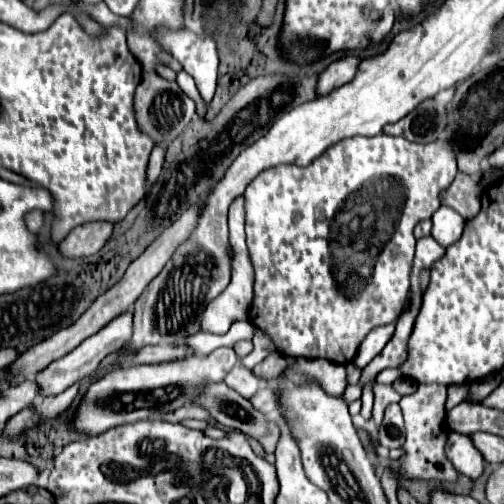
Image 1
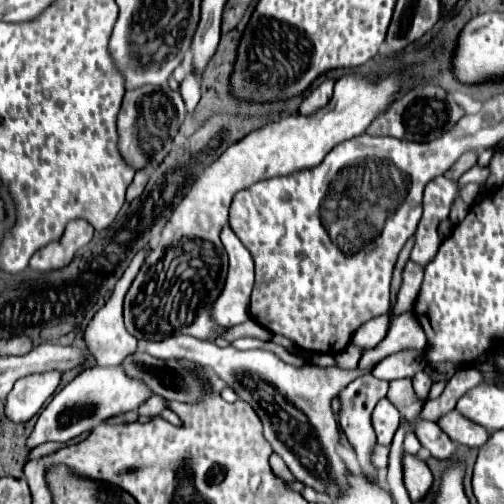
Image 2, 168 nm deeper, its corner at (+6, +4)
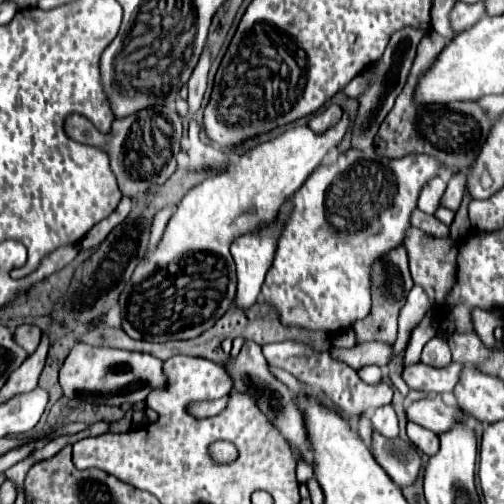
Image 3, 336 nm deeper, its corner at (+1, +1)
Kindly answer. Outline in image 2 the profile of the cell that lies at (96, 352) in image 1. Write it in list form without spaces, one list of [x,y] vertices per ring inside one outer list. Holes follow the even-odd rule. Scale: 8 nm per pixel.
[[[48,370],[20,378],[6,398],[6,416],[12,422],[28,422],[60,386],[62,372]]]

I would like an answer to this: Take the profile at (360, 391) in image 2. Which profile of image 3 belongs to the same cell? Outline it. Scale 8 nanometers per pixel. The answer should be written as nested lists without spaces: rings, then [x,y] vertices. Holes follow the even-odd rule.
[[[281,341],[281,343],[263,345],[263,355],[269,365],[289,371],[293,377],[297,377],[299,381],[303,381],[305,385],[309,385],[313,389],[321,389],[347,417],[359,417],[367,407],[381,407],[381,405],[391,403],[393,389],[389,385],[363,383],[355,369],[351,369],[347,363],[331,357],[329,351],[315,351],[311,345],[301,343],[301,341]]]

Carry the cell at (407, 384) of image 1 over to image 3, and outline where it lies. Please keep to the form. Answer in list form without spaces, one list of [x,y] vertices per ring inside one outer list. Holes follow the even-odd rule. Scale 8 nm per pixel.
[[[407,423],[407,437],[425,455],[435,455],[435,451],[439,451],[437,435],[425,427],[419,427],[417,423]]]

